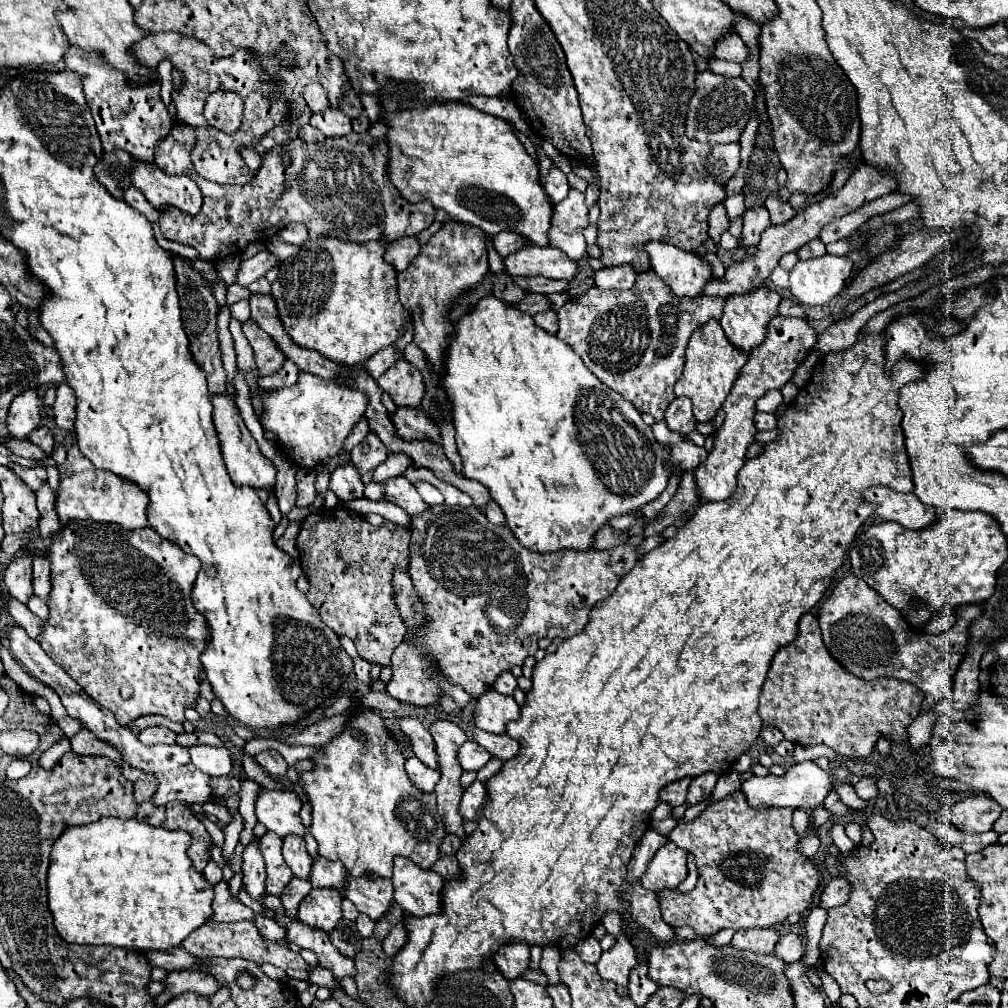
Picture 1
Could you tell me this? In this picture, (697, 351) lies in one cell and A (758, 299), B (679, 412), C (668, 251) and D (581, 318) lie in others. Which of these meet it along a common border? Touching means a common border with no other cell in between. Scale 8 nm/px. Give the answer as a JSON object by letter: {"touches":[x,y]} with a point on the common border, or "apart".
{"A":{"touches":[730,340]},"B":{"touches":[691,405]},"C":"apart","D":{"touches":[685,350]}}

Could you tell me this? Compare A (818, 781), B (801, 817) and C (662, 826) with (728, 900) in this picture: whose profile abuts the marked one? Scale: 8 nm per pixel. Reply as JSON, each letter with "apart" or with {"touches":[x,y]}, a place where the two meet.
{"A":{"touches":[763,807]},"B":{"touches":[793,825]},"C":{"touches":[672,829]}}

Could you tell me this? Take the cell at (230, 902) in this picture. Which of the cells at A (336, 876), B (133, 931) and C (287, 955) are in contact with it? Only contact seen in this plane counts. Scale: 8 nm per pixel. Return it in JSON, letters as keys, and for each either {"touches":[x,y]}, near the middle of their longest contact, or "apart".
{"A":"apart","B":{"touches":[211,904]},"C":{"touches":[231,921]}}

